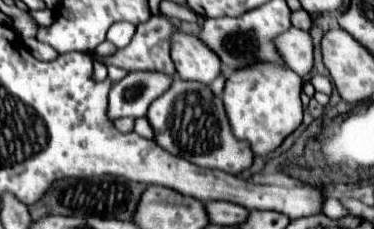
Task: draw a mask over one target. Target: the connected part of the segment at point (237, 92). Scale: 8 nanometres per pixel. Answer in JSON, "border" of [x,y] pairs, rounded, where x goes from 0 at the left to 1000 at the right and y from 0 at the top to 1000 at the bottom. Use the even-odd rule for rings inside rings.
{"border":[[[676,284],[671,301],[639,301],[639,319],[618,319],[591,432],[623,590],[660,616],[676,668],[698,686],[741,651],[751,616],[773,581],[783,581],[810,520],[810,467],[799,424],[805,380],[810,345],[773,293]]]}

